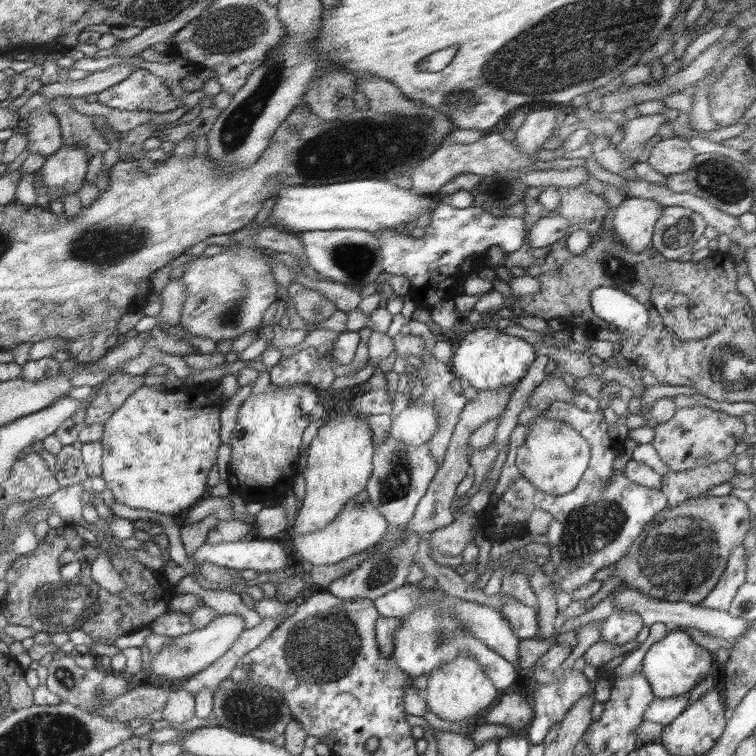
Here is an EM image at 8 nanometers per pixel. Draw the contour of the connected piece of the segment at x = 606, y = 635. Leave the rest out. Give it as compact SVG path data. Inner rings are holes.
M614 608L612 615L600 626L600 640L620 647L634 640L645 625L638 613L626 613Z

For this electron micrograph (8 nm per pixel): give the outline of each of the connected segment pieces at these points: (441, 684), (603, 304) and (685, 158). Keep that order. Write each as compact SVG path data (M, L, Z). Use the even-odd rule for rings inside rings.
M462 651L456 659L432 671L425 692L427 708L430 712L450 723L475 719L479 712L482 714L496 705L501 696L500 690L494 686L492 679L484 673L484 668L476 662L476 657L470 655L468 651Z
M599 287L591 293L591 306L595 313L620 331L638 332L648 324L648 309L626 292Z
M675 136L667 140L660 140L652 152L647 163L662 175L676 175L688 173L695 163L696 150L684 138Z

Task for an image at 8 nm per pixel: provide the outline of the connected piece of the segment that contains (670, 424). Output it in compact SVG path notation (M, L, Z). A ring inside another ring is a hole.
M702 405L679 408L668 422L657 423L653 429L655 435L652 446L672 472L726 461L735 453L739 438L745 434L743 417L731 416L724 411L716 411ZM705 454L709 454L706 461L703 460Z

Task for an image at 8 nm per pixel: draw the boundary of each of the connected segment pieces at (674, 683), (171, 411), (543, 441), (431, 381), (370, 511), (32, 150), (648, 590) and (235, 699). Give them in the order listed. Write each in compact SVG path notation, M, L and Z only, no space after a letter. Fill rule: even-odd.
M671 631L658 643L651 646L642 661L640 669L644 673L658 698L672 698L686 694L694 688L710 670L715 669L716 658L695 642L685 631Z
M208 382L174 392L143 385L105 422L100 440L103 446L100 479L106 482L116 502L170 516L202 501L209 492L206 476L210 466L216 464L216 450L220 446L218 414L229 400L216 396L216 387L215 382Z
M544 415L533 418L527 424L526 438L518 449L518 467L524 477L537 489L548 494L565 495L571 493L582 480L591 460L591 444L574 427L560 419L547 419Z
M430 353L420 358L424 366L418 374L427 386L418 401L431 404L439 416L439 427L429 441L429 447L431 456L441 465L455 424L459 421L459 414L467 403L467 399L463 395L456 394L452 388L452 381L456 377L452 368L446 363L437 361Z
M363 490L353 500L349 500L343 512L338 514L335 520L322 530L310 534L296 534L294 536L294 548L298 552L298 557L306 560L312 566L336 564L348 557L371 549L381 541L381 538L389 532L389 529L387 518L380 514L368 493Z
M46 107L28 114L24 126L28 128L29 155L42 155L44 159L56 155L62 148L61 128L56 116Z
M733 495L689 498L678 506L664 509L647 522L631 544L630 550L613 562L612 574L622 579L624 587L658 600L700 605L720 581L733 549L744 545L751 521L749 506Z
M225 678L213 692L215 694L215 713L218 725L227 727L238 734L254 736L262 741L272 741L285 732L288 722L293 720L291 710L282 695L273 688L262 686L246 679L234 682Z

